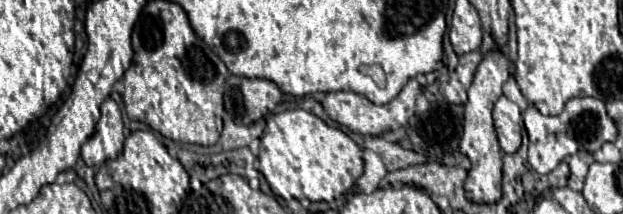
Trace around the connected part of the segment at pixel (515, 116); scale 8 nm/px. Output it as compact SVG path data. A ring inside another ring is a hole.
M506 96L494 104L494 126L500 140L500 148L506 154L514 154L522 144L522 112L516 102L510 102Z

